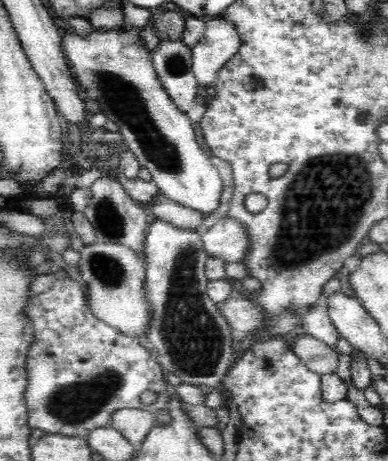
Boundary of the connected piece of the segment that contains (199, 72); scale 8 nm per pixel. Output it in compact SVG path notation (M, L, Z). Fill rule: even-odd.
M214 16L205 26L202 37L191 48L191 69L197 83L211 92L218 71L239 51L241 42L236 25L224 17Z

